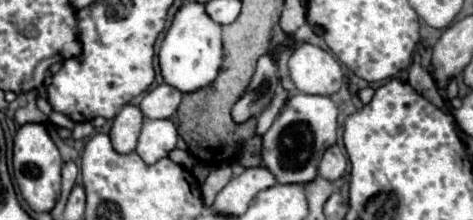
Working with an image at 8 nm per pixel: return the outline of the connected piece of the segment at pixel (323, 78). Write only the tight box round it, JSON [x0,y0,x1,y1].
[288,43,344,95]

